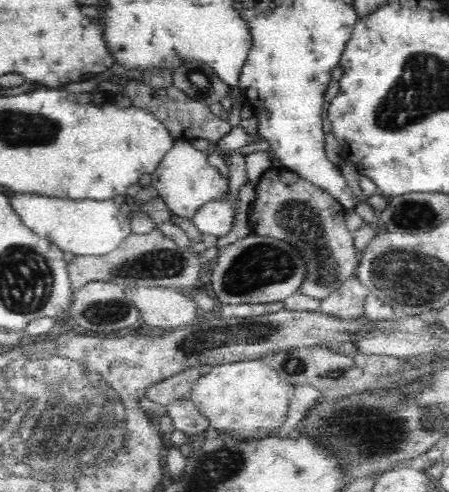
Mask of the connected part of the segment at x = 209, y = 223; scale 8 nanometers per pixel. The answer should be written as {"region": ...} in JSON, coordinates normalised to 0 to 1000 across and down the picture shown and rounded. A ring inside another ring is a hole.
{"region":[[[472,407],[448,417],[430,437],[430,453],[450,474],[479,478],[501,490],[506,474],[519,463],[523,429],[508,407]]]}

